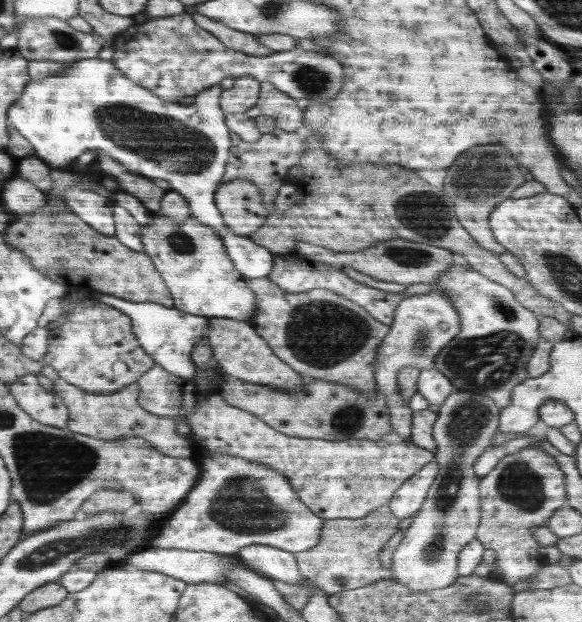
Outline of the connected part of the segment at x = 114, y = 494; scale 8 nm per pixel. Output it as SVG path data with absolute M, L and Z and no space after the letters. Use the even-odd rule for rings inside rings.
M102 491L92 494L79 509L80 516L92 516L96 512L114 510L114 513L125 513L137 508L136 496L124 491Z

